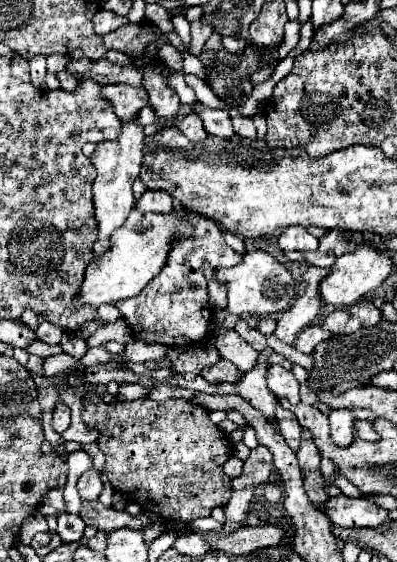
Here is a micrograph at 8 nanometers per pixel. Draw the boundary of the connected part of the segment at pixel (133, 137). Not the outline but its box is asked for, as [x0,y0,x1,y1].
[89,119,143,257]

